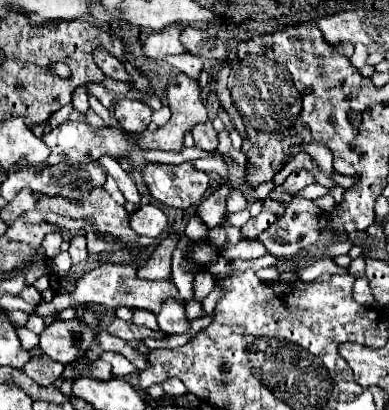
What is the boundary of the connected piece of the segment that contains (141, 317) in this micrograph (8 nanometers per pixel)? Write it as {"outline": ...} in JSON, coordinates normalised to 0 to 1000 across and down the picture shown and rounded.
{"outline":[[[344,759],[344,773],[339,773],[339,788],[350,788],[350,793],[370,793],[370,798],[380,798],[380,802],[391,802],[391,807],[406,807],[411,798],[401,793],[401,778],[396,778],[396,768],[391,763],[380,763],[380,759]]]}

